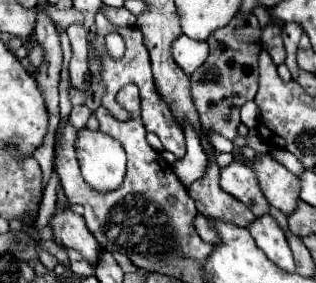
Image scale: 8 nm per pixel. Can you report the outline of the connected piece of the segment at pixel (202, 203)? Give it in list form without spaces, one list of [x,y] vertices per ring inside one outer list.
[[[208,153],[208,167],[202,179],[194,181],[188,187],[190,197],[196,201],[196,209],[204,213],[206,217],[218,217],[224,221],[234,221],[240,227],[246,227],[250,221],[254,221],[254,213],[246,209],[236,197],[230,197],[226,191],[220,187],[220,167],[216,165],[216,155]]]

